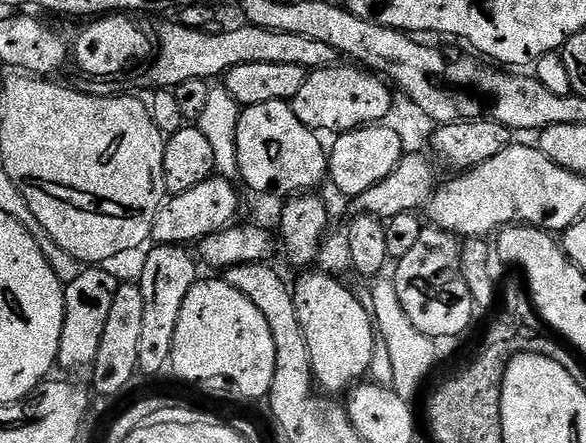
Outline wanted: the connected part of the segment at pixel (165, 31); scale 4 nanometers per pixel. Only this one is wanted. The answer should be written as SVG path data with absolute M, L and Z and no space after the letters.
M177 20L163 23L157 34L155 30L157 51L155 61L145 74L146 84L149 88L172 88L183 84L183 80L217 80L228 74L231 68L239 68L239 64L295 64L312 72L338 61L337 50L327 44L319 44L319 40L295 36L291 32L271 32L267 28L240 25L234 30L233 27L225 29L221 35L208 35L204 30L182 26Z

